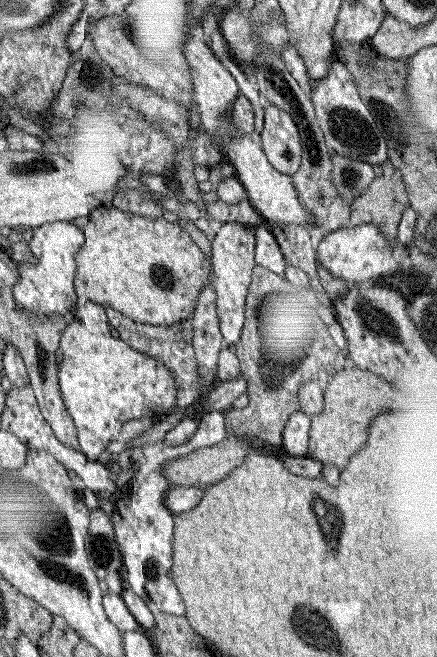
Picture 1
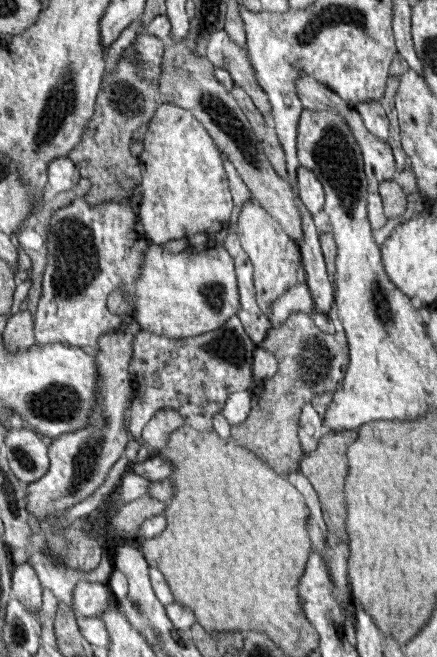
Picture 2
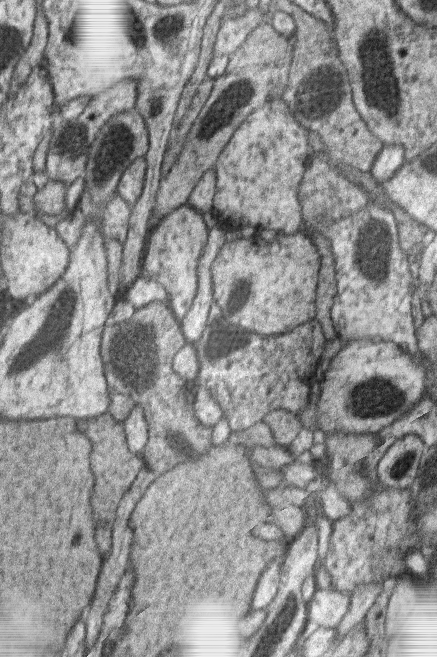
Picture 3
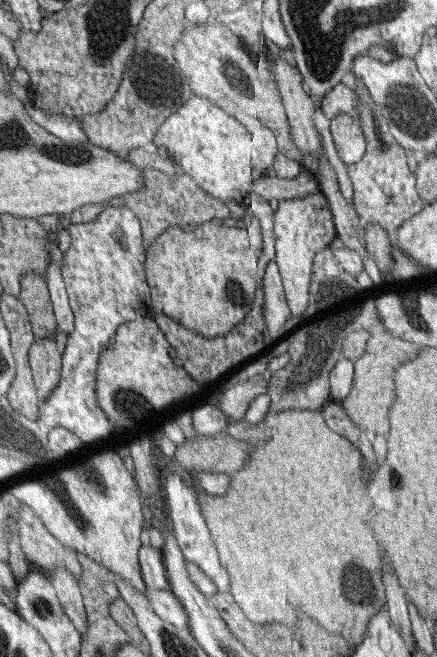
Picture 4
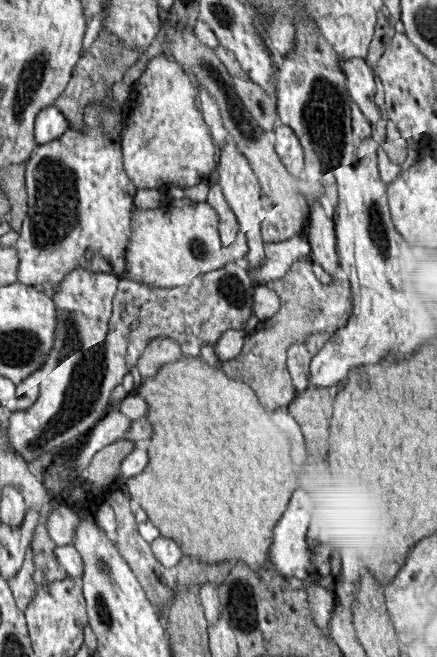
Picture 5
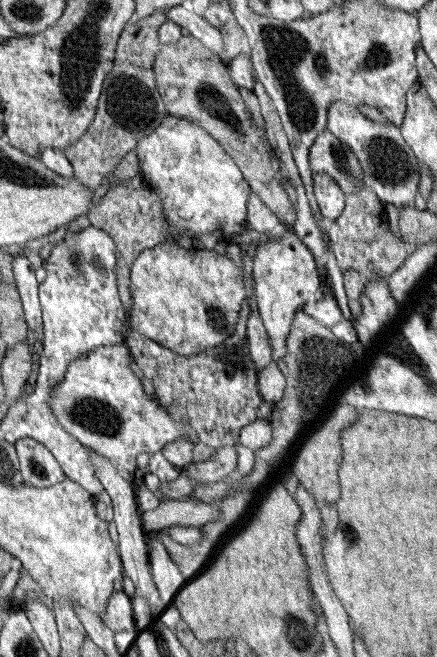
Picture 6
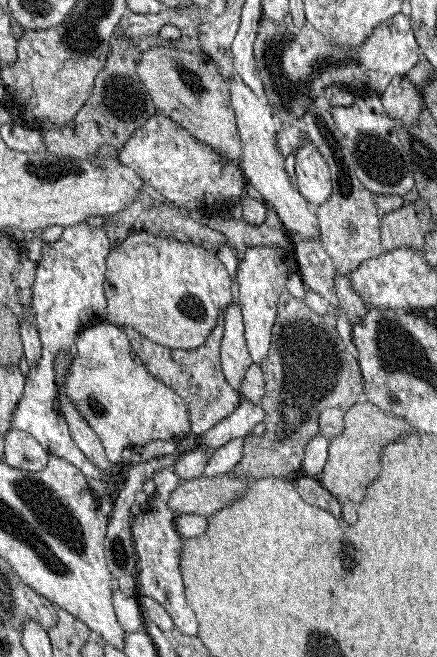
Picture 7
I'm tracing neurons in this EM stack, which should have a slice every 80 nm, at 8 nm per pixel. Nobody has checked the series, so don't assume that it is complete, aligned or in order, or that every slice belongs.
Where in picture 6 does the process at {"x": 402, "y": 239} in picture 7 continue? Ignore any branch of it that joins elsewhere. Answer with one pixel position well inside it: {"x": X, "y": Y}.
{"x": 416, "y": 227}

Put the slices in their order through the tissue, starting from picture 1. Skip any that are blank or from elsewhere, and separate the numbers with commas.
1, 7, 4, 6, 3, 2, 5

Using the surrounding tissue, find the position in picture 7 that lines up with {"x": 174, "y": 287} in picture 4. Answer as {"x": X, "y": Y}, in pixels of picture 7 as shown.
{"x": 136, "y": 299}

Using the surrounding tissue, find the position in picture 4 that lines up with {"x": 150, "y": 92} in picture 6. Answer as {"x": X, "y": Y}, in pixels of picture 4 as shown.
{"x": 176, "y": 70}

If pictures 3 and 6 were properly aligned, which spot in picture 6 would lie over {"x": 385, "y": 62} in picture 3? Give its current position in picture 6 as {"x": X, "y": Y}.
{"x": 67, "y": 73}

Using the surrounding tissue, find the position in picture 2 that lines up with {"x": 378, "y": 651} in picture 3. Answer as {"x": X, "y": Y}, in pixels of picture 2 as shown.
{"x": 49, "y": 645}

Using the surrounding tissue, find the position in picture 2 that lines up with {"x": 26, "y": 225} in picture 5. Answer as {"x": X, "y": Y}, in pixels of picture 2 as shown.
{"x": 48, "y": 281}

